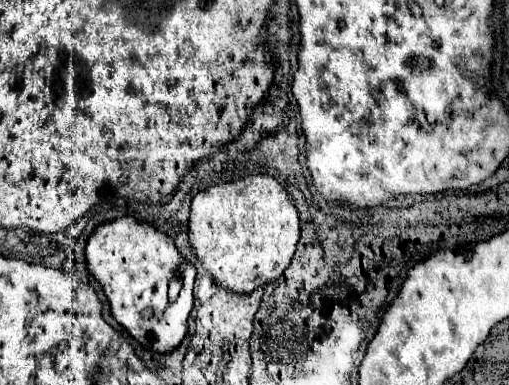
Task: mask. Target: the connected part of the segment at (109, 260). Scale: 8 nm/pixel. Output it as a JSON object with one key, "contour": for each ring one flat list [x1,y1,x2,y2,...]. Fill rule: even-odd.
{"contour":[[120,217,120,219,108,221,96,227,96,231,92,233,86,245,86,263,88,263,88,271,102,285,102,291,110,301,112,317,142,347,158,351,158,353,168,353,180,345,180,341,186,337,186,319,192,311,192,289,194,289,194,279,196,279,196,267,192,261,188,261,180,253,172,235,168,235,166,231,160,231,158,227,146,221,138,221,134,217],[172,279,178,279,182,285,176,301,170,301,168,297,168,285]]}

